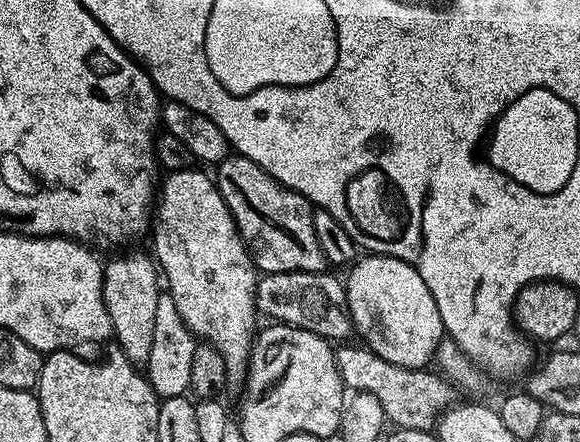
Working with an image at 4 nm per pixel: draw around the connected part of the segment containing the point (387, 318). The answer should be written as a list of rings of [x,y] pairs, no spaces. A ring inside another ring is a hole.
[[[364,254],[347,269],[346,287],[348,289],[348,309],[352,315],[352,327],[355,335],[374,354],[386,358],[386,362],[394,362],[394,366],[407,368],[424,368],[433,363],[436,347],[445,339],[442,314],[438,314],[438,302],[434,302],[434,294],[422,282],[422,274],[414,270],[406,262],[393,256],[377,256]]]

